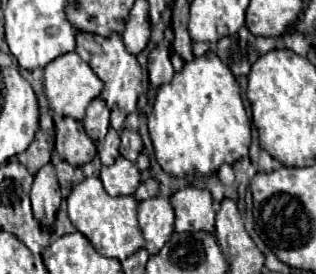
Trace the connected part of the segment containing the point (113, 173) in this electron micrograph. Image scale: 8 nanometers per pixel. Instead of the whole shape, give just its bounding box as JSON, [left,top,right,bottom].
[100,157,140,195]

